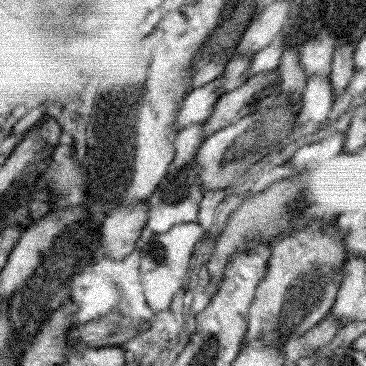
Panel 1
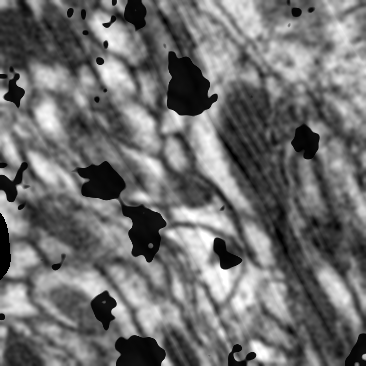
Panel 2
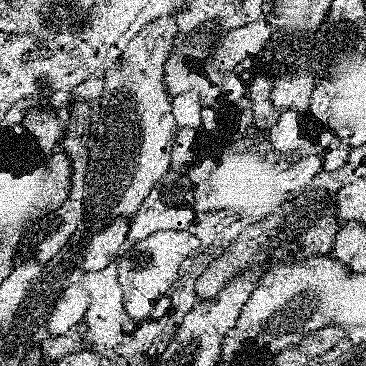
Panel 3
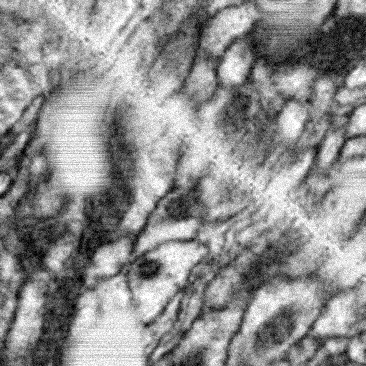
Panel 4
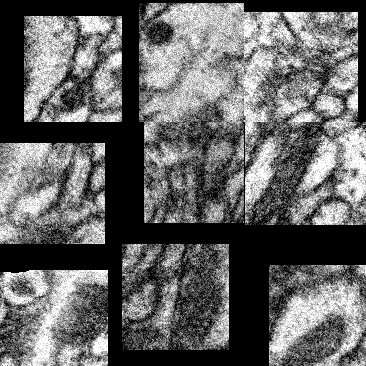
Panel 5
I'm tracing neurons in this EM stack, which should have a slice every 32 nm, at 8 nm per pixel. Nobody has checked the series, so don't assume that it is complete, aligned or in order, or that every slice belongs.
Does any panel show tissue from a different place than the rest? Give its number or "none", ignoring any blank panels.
none

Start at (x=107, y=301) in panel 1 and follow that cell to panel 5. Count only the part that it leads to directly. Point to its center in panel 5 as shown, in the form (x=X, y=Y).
(x=320, y=167)

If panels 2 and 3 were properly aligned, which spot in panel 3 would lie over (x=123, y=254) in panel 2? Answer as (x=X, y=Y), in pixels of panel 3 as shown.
(x=244, y=257)

